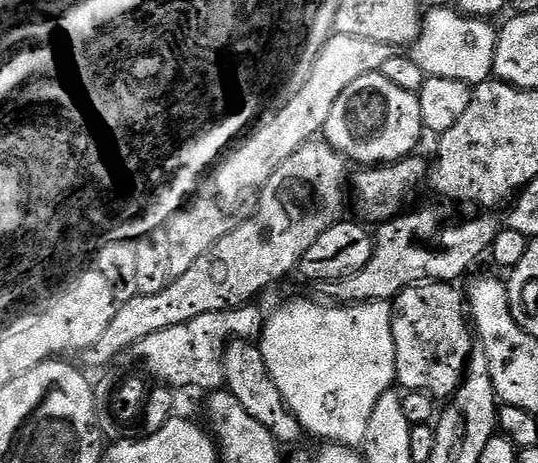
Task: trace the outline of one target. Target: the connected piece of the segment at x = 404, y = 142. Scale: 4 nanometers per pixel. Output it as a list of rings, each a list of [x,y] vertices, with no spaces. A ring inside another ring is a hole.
[[[378,73],[351,81],[351,85],[339,93],[335,105],[331,105],[323,139],[344,155],[350,164],[388,165],[414,154],[421,143],[421,135],[425,134],[423,113],[416,94],[399,89],[399,85]]]

